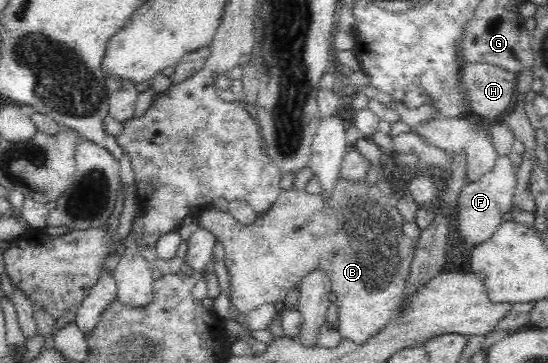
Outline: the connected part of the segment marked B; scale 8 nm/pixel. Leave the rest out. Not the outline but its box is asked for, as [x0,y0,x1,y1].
[199,177,413,345]

